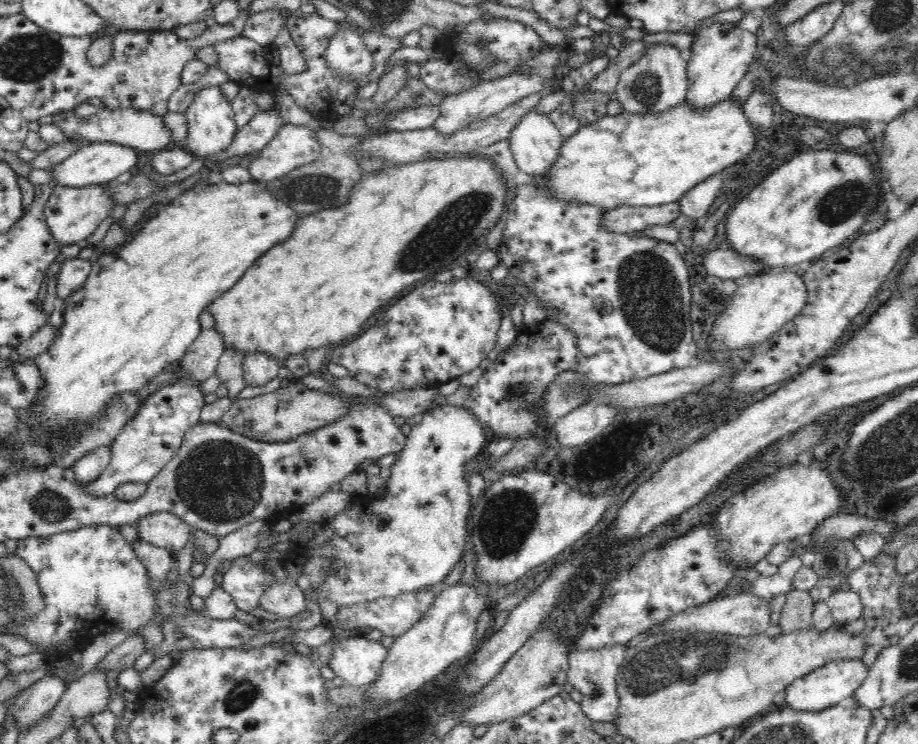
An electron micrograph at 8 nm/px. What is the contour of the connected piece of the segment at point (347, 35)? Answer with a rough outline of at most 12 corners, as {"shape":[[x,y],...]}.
{"shape":[[340,22],[327,46],[331,72],[360,80],[374,70],[356,23]]}

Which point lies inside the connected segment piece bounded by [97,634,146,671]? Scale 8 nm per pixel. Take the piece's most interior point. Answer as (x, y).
(125, 655)

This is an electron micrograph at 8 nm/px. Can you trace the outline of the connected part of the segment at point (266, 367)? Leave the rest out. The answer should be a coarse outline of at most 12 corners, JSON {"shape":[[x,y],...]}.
{"shape":[[265,352],[246,354],[247,386],[264,386],[284,374]]}

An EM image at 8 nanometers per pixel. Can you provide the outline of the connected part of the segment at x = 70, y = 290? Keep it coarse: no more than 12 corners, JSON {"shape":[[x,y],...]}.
{"shape":[[92,259],[60,264],[57,297],[66,299],[86,282]]}

